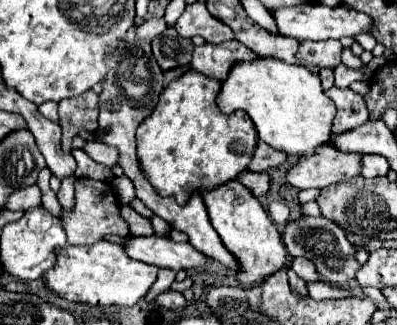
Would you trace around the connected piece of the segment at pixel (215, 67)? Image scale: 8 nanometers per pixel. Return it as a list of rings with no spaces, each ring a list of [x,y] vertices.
[[[234,39],[226,41],[222,45],[206,43],[204,47],[194,47],[190,67],[208,77],[224,81],[236,63],[250,61],[254,57],[258,57],[258,55],[254,55],[254,51],[250,51],[248,47],[242,47],[242,43],[238,43]]]

